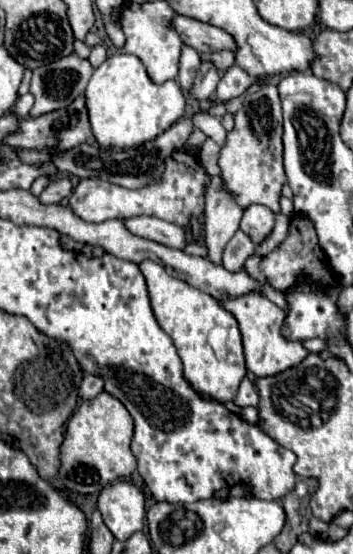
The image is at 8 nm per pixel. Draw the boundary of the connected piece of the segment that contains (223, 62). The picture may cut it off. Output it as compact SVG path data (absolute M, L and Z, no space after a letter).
M219 51L219 53L205 53L203 59L209 59L221 73L227 71L231 65L235 65L235 53L233 51Z

